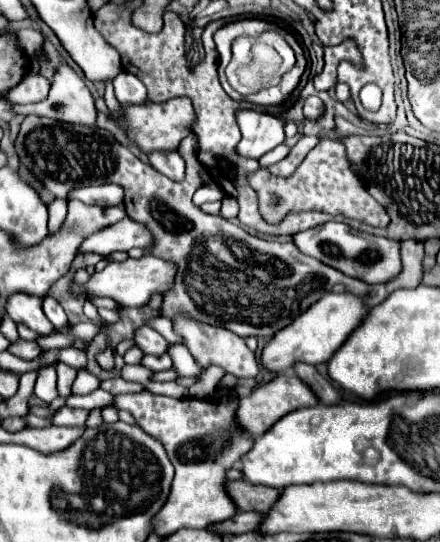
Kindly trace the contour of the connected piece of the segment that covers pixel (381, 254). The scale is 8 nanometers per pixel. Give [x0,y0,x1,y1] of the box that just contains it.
[294,221,400,283]

